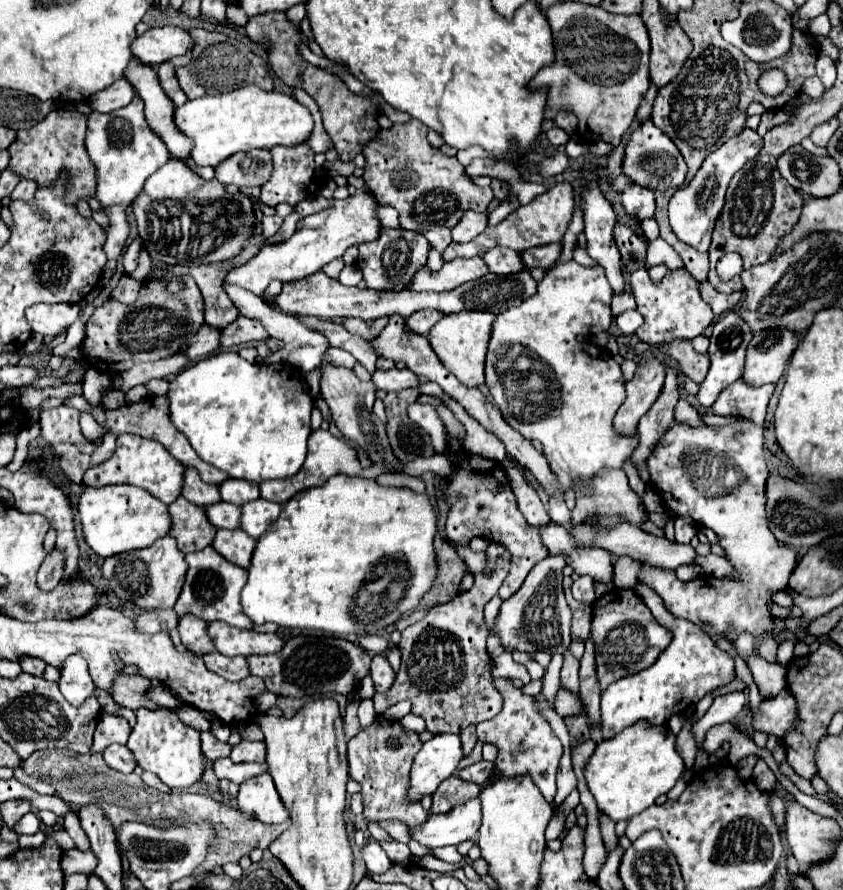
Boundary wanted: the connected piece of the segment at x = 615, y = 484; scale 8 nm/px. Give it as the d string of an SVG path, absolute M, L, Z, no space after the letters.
M602 470L594 478L590 496L576 496L576 508L570 514L572 524L592 516L618 516L628 524L640 526L648 518L642 500L630 488L622 470Z

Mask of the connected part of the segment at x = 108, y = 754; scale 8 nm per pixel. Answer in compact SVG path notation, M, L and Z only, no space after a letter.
M112 744L110 748L106 748L104 752L104 762L114 768L114 770L120 770L122 774L130 774L134 768L136 768L136 760L134 756L130 756L130 750L126 746L120 746L120 744Z

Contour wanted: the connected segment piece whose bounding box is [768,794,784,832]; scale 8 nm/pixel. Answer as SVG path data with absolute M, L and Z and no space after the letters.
M772 794L768 804L770 804L770 810L772 810L774 818L776 818L776 824L778 824L780 832L784 832L784 804L782 804L782 800L776 794Z

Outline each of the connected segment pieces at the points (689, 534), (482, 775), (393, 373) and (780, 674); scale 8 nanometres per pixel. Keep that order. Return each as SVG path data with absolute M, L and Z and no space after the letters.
M676 518L676 540L682 544L688 544L696 536L696 522L690 518Z
M478 762L478 764L472 764L472 766L468 766L468 768L464 768L464 770L460 770L458 772L458 776L462 778L462 780L466 780L466 782L474 782L474 784L484 784L484 782L488 782L488 778L490 778L490 774L492 774L492 770L490 770L490 764L488 762Z
M398 368L376 370L372 374L372 382L374 382L376 390L384 390L384 392L398 392L404 388L416 388L418 386L416 374L410 372L408 368L404 368L404 370L398 370Z
M750 654L746 658L746 664L754 676L754 682L760 688L762 696L774 696L782 688L786 688L786 668L782 664L770 664L758 654Z

